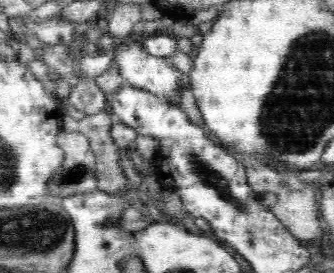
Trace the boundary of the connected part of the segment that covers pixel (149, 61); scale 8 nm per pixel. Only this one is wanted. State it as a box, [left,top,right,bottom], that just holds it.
[110,42,182,102]

